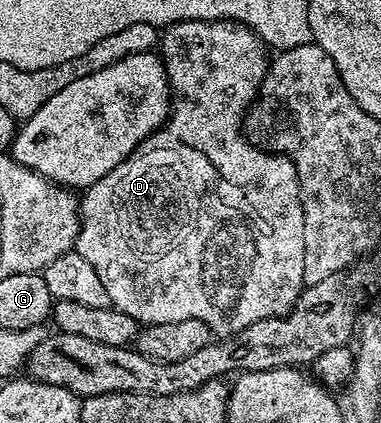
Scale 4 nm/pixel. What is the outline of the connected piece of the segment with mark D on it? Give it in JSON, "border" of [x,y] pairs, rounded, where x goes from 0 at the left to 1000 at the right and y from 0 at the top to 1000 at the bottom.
{"border":[[[606,47],[459,52],[417,83],[415,125],[430,149],[430,165],[441,173],[441,201],[451,206],[451,258],[441,286],[404,310],[320,390],[218,452],[207,470],[210,546],[194,591],[215,605],[215,615],[226,615],[226,624],[236,624],[236,634],[247,634],[247,643],[257,643],[257,662],[268,662],[268,674],[278,681],[286,716],[307,733],[331,738],[331,747],[352,747],[360,766],[402,771],[467,757],[530,757],[559,792],[614,794],[635,775],[677,757],[738,752],[740,745],[759,742],[766,721],[787,704],[787,688],[801,678],[803,567],[782,407],[745,364],[717,364],[693,350],[680,355],[627,317],[646,262],[669,243],[682,201],[693,194],[709,128],[693,97],[654,61]]]}

